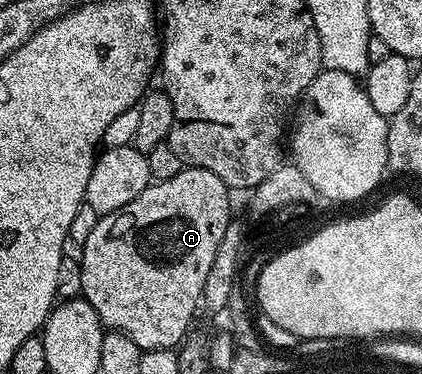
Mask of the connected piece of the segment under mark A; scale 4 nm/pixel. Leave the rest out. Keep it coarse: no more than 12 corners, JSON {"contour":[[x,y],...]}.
{"contour":[[187,166],[94,221],[82,299],[144,350],[182,345],[233,223]]}

